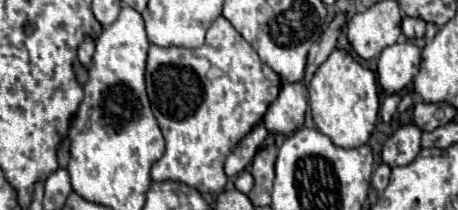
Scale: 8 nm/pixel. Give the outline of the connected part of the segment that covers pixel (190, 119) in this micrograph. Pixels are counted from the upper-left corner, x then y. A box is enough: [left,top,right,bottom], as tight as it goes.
[147,16,281,194]

